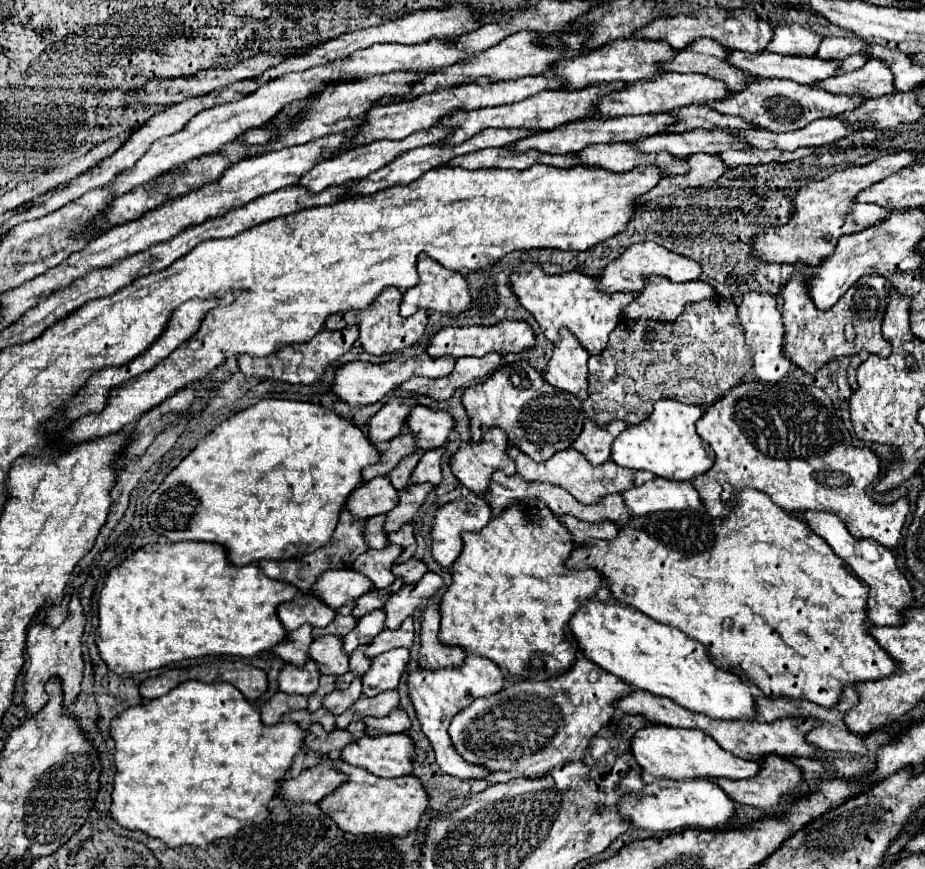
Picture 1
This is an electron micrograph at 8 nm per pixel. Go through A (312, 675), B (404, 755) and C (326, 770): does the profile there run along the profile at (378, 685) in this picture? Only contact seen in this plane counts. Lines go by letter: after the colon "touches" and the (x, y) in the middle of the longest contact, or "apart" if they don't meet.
A: apart
B: apart
C: apart

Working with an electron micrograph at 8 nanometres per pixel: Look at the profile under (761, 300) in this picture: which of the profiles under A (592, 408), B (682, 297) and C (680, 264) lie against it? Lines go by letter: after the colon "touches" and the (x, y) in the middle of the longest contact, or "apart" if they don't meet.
A: touches (741, 328)
B: apart
C: apart

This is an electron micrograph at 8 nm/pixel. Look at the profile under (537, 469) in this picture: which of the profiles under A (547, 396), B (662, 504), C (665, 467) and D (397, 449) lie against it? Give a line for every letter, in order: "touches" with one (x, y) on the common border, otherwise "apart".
A: touches (532, 458)
B: touches (638, 484)
C: touches (633, 469)
D: apart

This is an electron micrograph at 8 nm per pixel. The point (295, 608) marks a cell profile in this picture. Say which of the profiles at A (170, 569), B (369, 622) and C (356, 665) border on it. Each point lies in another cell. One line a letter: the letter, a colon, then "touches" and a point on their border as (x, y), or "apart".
A: touches (277, 612)
B: apart
C: apart

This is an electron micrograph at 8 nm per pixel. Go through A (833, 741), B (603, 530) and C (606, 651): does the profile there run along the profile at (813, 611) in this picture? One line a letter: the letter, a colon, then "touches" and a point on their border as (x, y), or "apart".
A: touches (826, 706)
B: touches (599, 537)
C: touches (685, 634)

